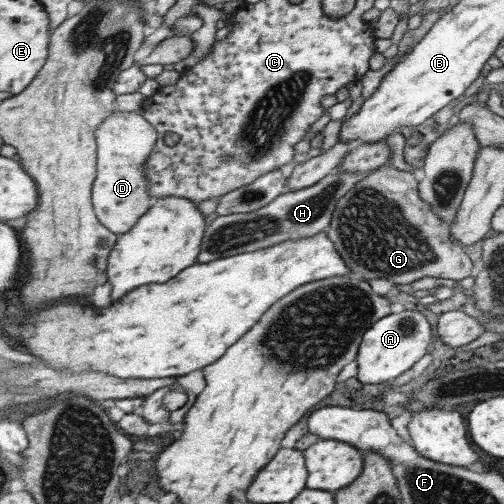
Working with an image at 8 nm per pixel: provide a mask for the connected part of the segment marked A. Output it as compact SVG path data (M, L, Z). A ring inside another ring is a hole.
M403 310L382 316L364 332L360 340L355 358L355 379L363 384L377 384L392 380L405 370L414 368L417 360L429 352L430 334L428 320L419 311Z

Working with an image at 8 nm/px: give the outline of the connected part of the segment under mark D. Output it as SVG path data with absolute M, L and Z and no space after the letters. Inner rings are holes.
M117 108L97 130L101 160L92 197L101 223L119 236L132 231L140 218L157 202L157 198L149 194L145 166L152 158L153 150L156 150L159 138L156 126L149 122L141 108L131 112Z

